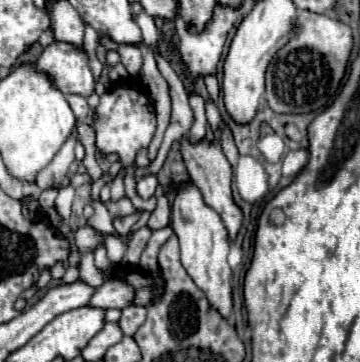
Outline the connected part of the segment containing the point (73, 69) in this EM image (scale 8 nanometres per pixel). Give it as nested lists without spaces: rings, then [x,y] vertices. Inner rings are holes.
[[[55,42],[43,50],[37,68],[49,72],[63,94],[77,92],[81,96],[91,96],[95,90],[95,78],[83,46]]]

